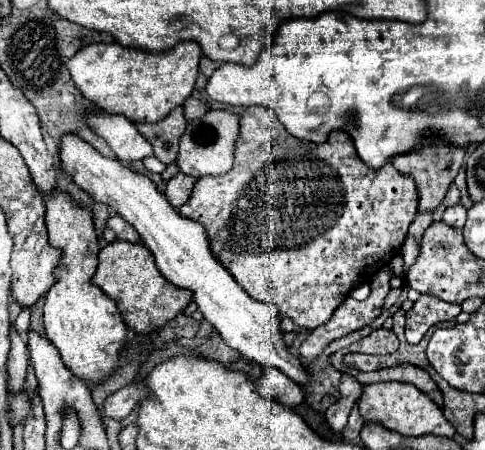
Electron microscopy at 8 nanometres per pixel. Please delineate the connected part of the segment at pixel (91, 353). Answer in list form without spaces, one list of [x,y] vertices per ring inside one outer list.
[[[53,192],[47,198],[47,234],[49,246],[61,250],[57,268],[53,270],[55,284],[45,296],[45,338],[59,350],[65,366],[85,384],[103,384],[119,366],[119,354],[127,344],[127,326],[117,310],[117,304],[97,288],[91,278],[97,270],[97,232],[91,214],[73,204],[67,192]]]

